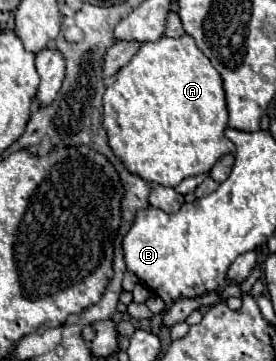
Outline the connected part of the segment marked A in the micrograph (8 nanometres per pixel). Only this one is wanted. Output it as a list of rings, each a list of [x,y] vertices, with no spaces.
[[[163,35],[159,41],[139,47],[131,61],[107,85],[103,95],[103,127],[109,147],[129,173],[165,187],[177,187],[185,177],[209,171],[223,153],[233,153],[235,149],[223,135],[227,127],[223,81],[189,35],[177,39]]]

